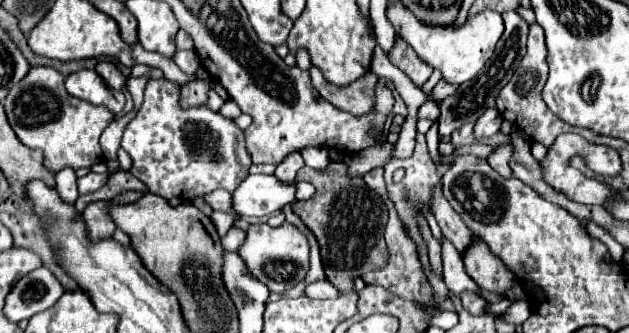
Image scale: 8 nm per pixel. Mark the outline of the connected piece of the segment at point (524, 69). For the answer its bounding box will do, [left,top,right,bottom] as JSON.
[497,23,577,147]

